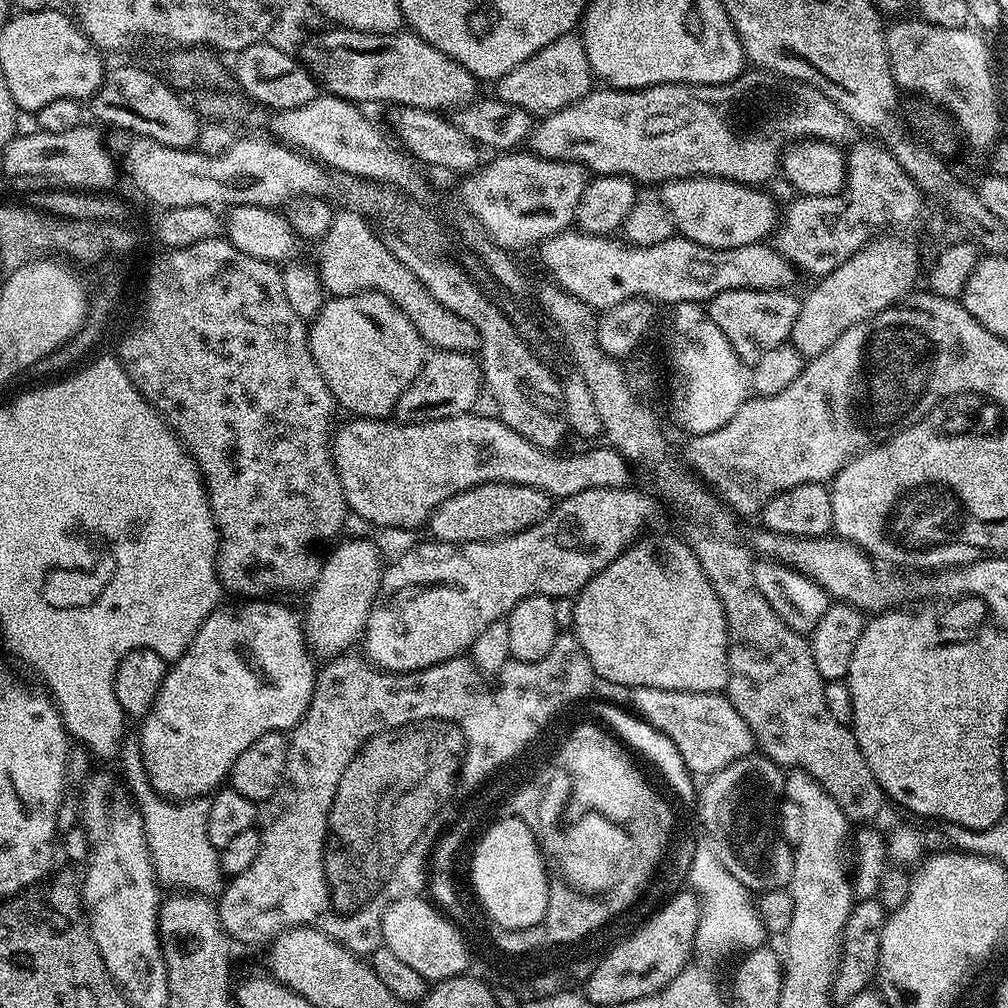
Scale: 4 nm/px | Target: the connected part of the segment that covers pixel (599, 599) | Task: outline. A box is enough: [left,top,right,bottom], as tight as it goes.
[571,535,728,693]

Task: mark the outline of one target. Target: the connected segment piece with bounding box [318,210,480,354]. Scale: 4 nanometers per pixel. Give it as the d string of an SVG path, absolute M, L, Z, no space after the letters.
M340 210L332 217L332 225L324 235L320 248L320 283L329 297L353 296L359 292L381 292L390 298L414 322L414 330L429 349L476 354L480 351L478 330L470 322L439 305L433 295L387 248L383 239L372 233L365 217L358 212Z

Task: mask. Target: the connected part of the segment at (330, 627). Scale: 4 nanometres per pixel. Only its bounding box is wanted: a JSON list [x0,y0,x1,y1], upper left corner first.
[302,540,382,662]

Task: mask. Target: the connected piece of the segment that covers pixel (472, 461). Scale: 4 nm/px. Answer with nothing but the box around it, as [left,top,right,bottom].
[332,411,633,528]

